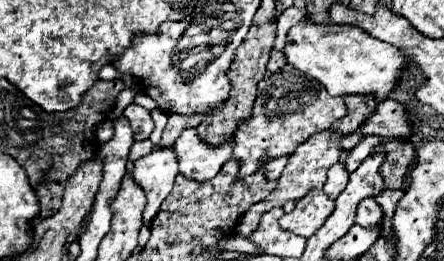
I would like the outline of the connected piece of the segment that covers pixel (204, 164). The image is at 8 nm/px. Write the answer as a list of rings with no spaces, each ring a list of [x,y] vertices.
[[[185,128],[175,142],[175,152],[183,176],[207,182],[233,156],[233,138],[221,144],[221,148],[209,148],[209,144],[201,144],[197,128]]]

